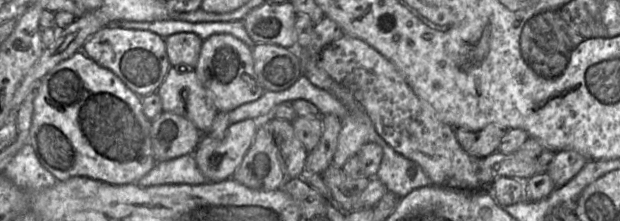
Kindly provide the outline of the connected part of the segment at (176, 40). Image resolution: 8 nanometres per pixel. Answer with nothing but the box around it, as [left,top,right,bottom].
[165,32,203,69]

